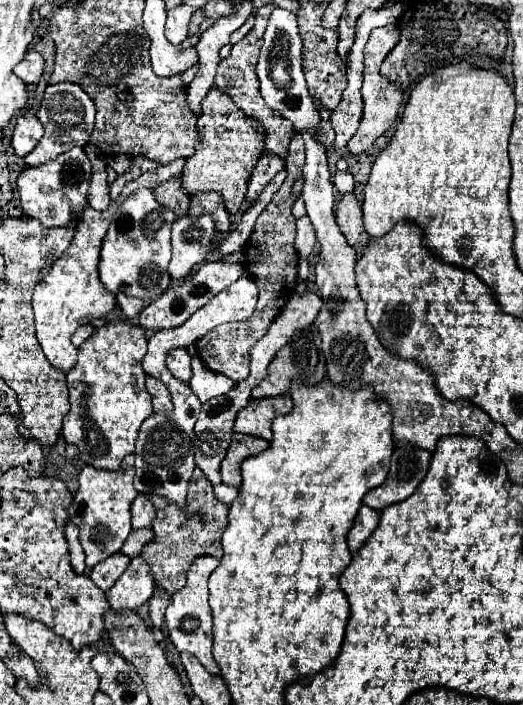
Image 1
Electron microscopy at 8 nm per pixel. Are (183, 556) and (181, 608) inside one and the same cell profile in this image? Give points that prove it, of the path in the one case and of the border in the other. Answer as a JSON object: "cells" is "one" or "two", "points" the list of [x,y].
{"cells":"two","points":[[172,595],[186,585],[188,569],[196,557],[209,555],[219,560]]}

